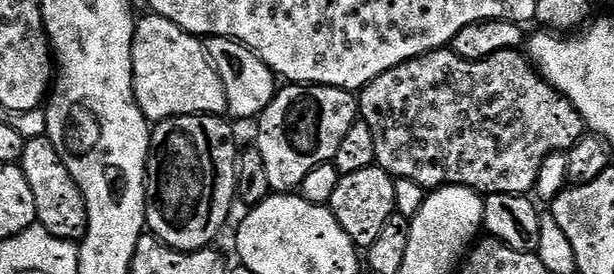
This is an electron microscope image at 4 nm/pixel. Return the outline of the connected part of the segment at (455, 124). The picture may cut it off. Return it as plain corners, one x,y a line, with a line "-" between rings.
449,48
437,49
434,53
425,53
411,61
400,63
400,67
392,67
392,71
384,71
372,83
368,83
360,90
357,98
360,110
360,120
368,123
368,131
372,131
372,140
376,142
376,163
397,179
412,179
412,183
420,183
423,189
433,191
440,189
444,185
459,185
473,189
479,195
489,195
492,193
517,193
519,195
529,194
530,188
538,181
538,176
542,173
542,164
549,159
553,153
565,154
584,135
584,122
577,113
574,106
558,92
552,85
547,85
545,77
539,75
528,64
528,57
525,52
517,48
501,49
499,53
494,53
490,57
485,57
479,61
465,61

